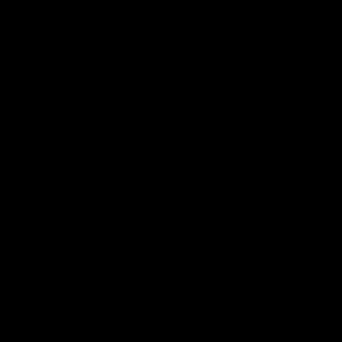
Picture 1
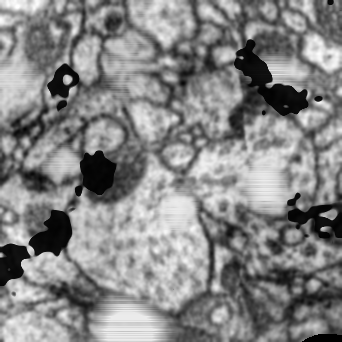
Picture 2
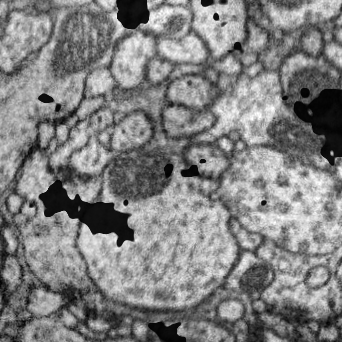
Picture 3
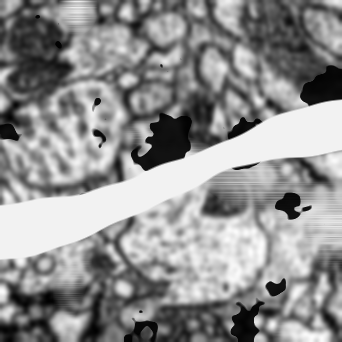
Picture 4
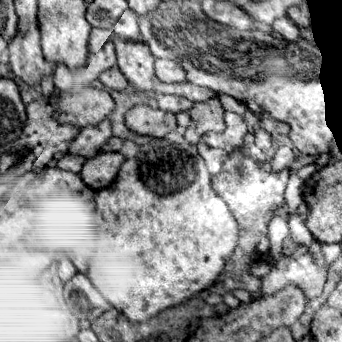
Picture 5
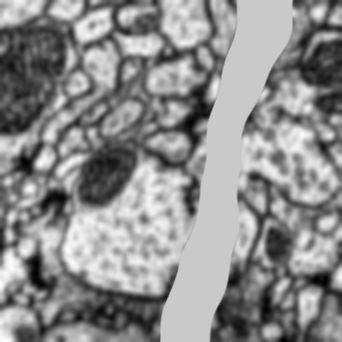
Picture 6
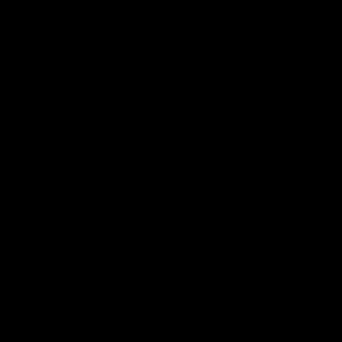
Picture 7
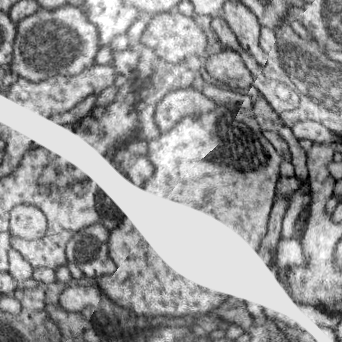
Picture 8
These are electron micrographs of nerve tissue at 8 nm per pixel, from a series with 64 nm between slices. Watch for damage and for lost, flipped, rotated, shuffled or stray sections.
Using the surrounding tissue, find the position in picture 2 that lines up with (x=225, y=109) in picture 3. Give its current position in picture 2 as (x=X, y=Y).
(x=187, y=107)

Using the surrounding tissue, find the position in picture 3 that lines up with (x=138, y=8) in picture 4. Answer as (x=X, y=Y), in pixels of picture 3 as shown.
(x=224, y=65)

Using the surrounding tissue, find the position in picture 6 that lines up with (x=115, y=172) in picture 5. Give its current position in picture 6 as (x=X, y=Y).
(x=159, y=153)

